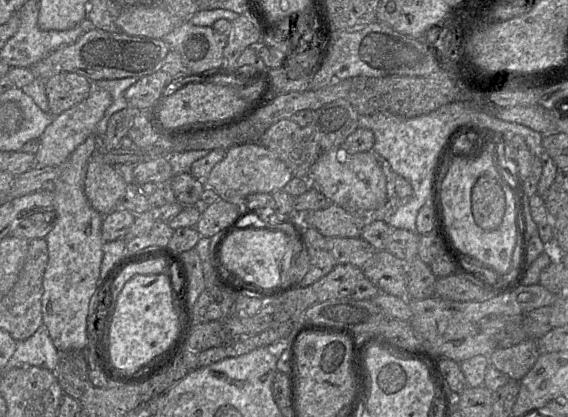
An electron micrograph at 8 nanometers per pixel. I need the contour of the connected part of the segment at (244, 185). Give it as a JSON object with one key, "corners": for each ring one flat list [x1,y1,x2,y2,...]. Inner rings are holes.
{"corners":[[247,142,228,148,224,158,212,168,204,183,212,188,220,199,241,204,250,194,272,194,282,190,292,177,289,168,273,151,259,142]]}

